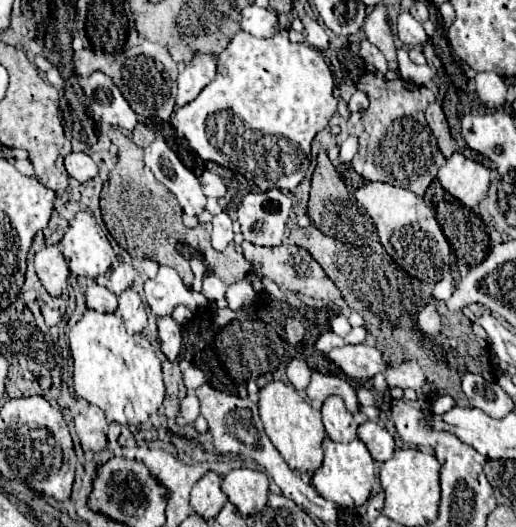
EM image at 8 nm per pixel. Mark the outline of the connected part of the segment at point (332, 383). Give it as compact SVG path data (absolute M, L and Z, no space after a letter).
M314 371L312 381L306 387L306 395L308 395L308 399L318 399L318 401L326 401L330 395L338 395L344 399L346 407L354 413L358 423L360 423L360 419L366 421L366 417L358 411L360 403L356 399L356 393L354 393L350 381L344 381L344 379L334 377L334 375L322 375L322 373Z

